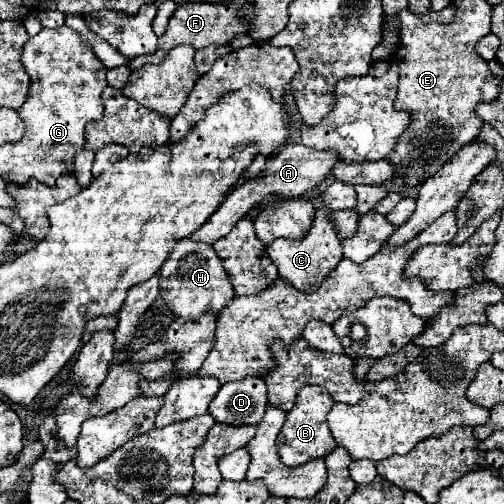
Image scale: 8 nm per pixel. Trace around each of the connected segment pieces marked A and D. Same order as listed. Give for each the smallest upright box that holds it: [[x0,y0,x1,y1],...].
[[190,144,340,244],[208,376,266,424]]

